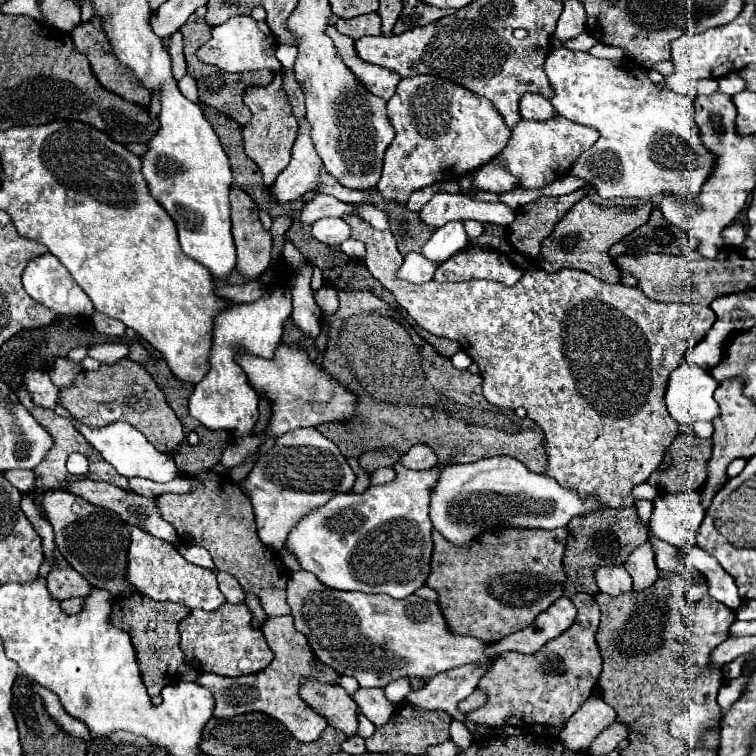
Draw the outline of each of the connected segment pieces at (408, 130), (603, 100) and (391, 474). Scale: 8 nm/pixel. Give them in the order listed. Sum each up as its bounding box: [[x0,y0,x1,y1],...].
[[378,75,510,205],[544,47,714,207],[372,467,396,485]]

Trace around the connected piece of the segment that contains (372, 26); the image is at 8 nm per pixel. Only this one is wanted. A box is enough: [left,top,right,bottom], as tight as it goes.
[336,13,382,39]

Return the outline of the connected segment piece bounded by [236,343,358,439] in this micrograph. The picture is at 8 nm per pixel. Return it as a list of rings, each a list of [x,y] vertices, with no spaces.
[[[280,343],[272,359],[238,351],[236,363],[244,369],[254,391],[258,395],[264,395],[272,405],[272,421],[268,425],[266,439],[280,437],[286,433],[286,429],[290,431],[298,427],[318,427],[322,423],[334,421],[348,423],[354,419],[358,397],[342,387],[342,383],[338,383],[332,375],[326,375],[326,371],[308,357],[306,349],[300,349],[300,345],[296,343]]]

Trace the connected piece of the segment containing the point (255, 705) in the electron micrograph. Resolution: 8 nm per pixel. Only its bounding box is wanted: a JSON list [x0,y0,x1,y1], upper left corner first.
[196,615,338,743]

